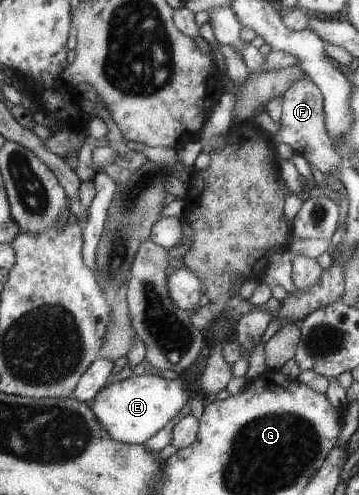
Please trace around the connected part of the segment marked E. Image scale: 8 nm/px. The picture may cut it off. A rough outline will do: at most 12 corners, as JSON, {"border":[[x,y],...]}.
{"border":[[133,375],[89,408],[114,441],[142,444],[180,411],[189,388]]}

